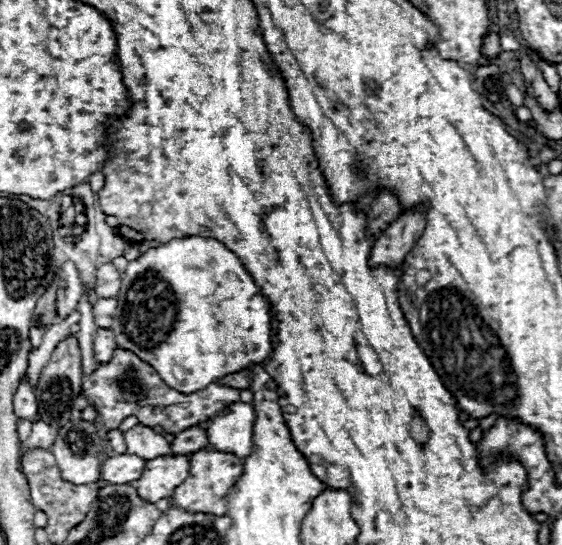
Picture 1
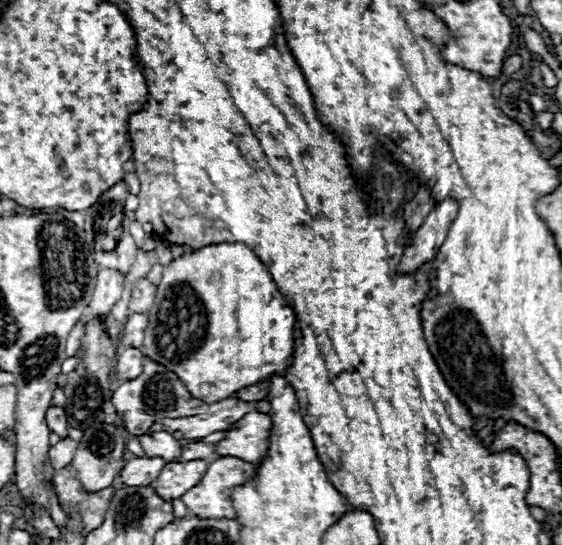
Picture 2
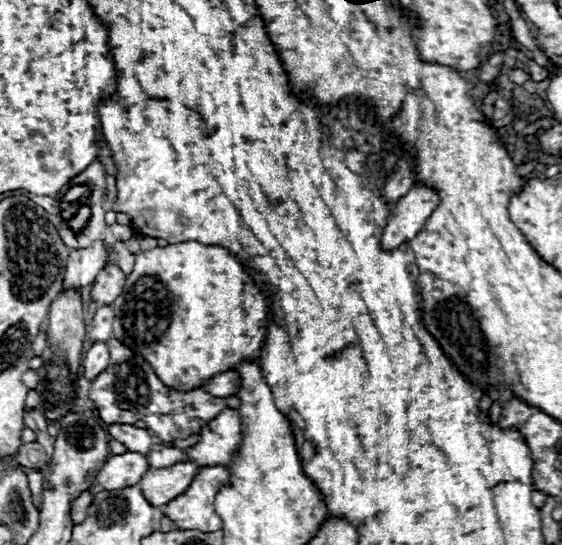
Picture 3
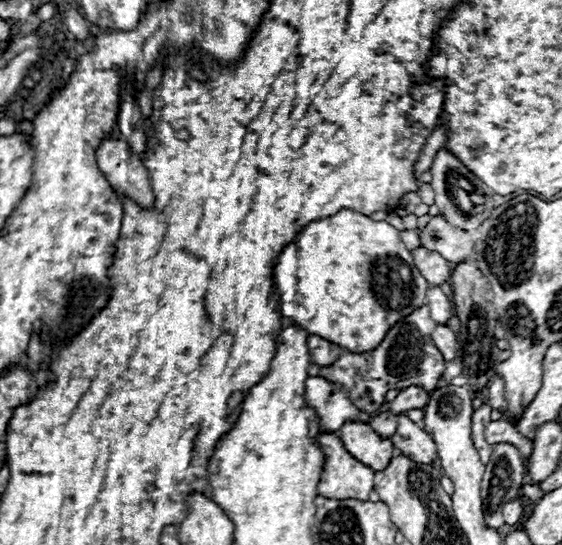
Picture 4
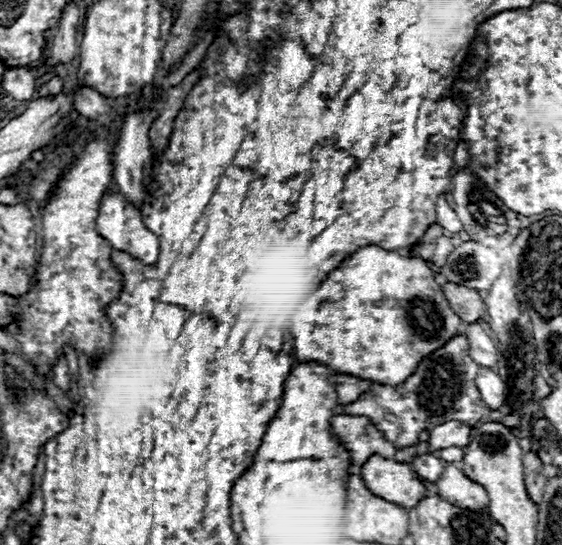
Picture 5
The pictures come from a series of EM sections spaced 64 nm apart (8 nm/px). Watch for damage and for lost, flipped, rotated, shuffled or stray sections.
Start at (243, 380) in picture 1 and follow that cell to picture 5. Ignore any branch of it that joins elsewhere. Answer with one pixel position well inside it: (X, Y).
(349, 388)

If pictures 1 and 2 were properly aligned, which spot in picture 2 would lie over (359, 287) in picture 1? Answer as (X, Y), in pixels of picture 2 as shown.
(379, 301)

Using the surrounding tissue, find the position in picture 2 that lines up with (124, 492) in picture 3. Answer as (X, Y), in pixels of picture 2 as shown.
(141, 489)

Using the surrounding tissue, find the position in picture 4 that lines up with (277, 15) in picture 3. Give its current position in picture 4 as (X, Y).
(254, 15)

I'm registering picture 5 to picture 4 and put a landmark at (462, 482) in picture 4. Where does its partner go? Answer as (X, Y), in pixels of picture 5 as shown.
(516, 525)

